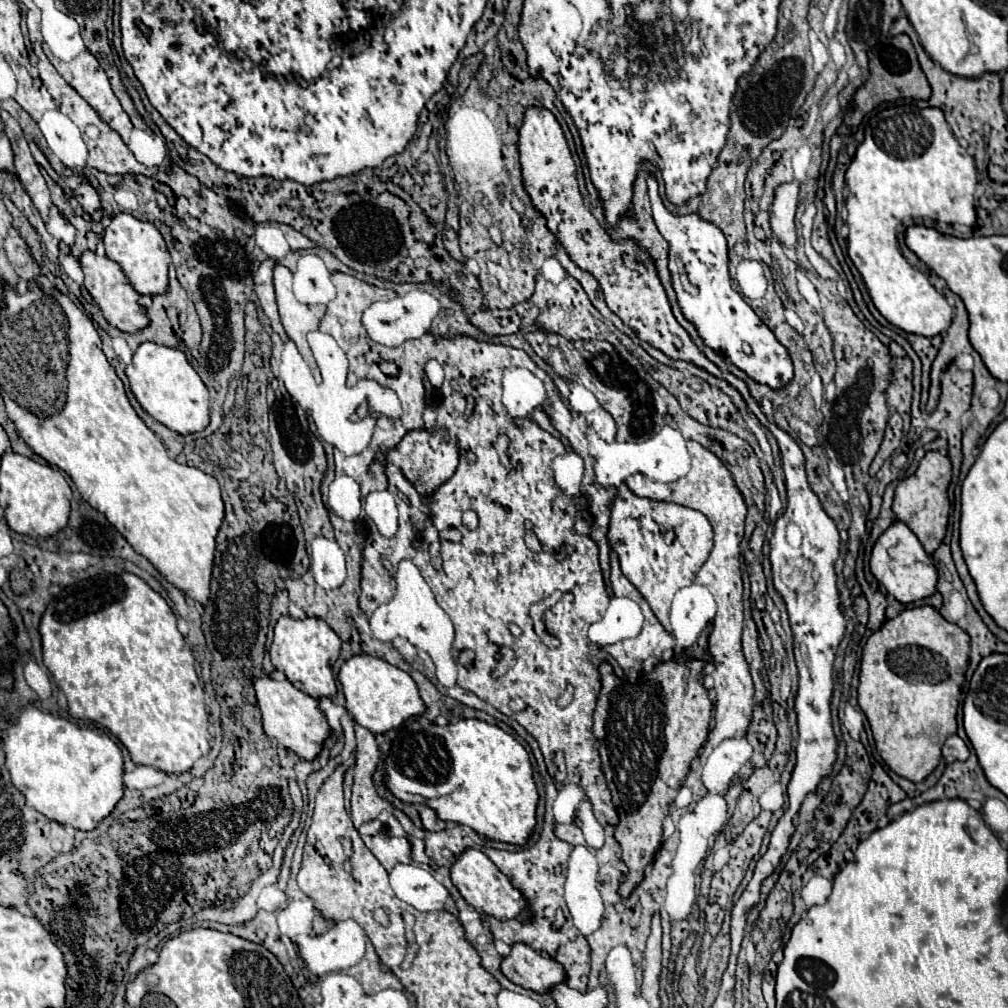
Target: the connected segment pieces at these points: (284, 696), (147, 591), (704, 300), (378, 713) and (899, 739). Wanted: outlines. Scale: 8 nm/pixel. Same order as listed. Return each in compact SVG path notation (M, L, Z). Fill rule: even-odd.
M269 676L255 678L255 692L257 692L257 704L263 714L263 730L269 738L277 740L287 750L293 750L303 760L315 760L325 740L331 736L331 728L327 724L325 714L319 708L319 702L305 692L297 690L289 680L273 680Z
M121 572L121 574L101 574L101 576L93 576L87 580L81 580L69 588L65 588L59 596L55 596L43 618L41 618L41 640L43 640L43 664L50 673L52 682L67 696L67 704L69 704L69 714L73 718L81 718L81 720L93 720L97 724L101 724L103 728L107 728L111 734L115 734L119 738L119 742L129 750L131 760L135 764L143 764L143 766L153 766L159 768L167 774L181 774L187 772L195 760L199 760L201 756L205 756L209 752L209 716L205 712L205 700L203 700L203 686L201 680L195 672L195 658L191 652L191 646L187 644L187 640L183 638L183 634L177 630L177 618L173 614L173 610L169 608L169 604L139 576L131 574L131 572Z
M649 174L647 178L647 188L653 220L661 236L669 242L669 270L685 318L697 326L707 346L729 358L755 382L767 384L771 388L781 388L793 376L791 358L785 346L761 322L761 318L751 310L741 294L733 290L729 276L729 250L723 232L715 224L703 220L699 214L671 214L657 192L657 180L653 174ZM743 342L751 346L751 354L743 352Z
M353 656L339 670L339 682L345 694L345 708L353 714L355 722L373 734L385 734L393 728L399 728L411 716L419 716L425 712L425 704L419 698L417 686L411 676L397 666L387 664L375 656Z
M931 606L907 608L897 618L887 620L879 632L871 634L863 646L859 672L859 706L865 712L875 746L885 764L899 776L921 782L941 760L941 744L957 732L959 692L965 680L969 660L969 636L955 624L949 624Z

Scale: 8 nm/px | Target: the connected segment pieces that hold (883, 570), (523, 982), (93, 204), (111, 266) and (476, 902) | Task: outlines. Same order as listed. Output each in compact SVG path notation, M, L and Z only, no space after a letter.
M893 522L875 542L871 552L871 572L875 580L883 584L887 594L899 600L901 604L931 596L937 584L937 570L933 566L931 556L923 550L917 536L903 522Z
M513 944L501 962L501 972L513 982L533 992L547 992L553 984L565 980L565 970L553 958L537 954L527 944Z
M79 184L79 188L75 188L73 190L73 196L75 196L75 200L83 206L83 210L87 212L87 214L93 214L95 210L99 210L101 208L101 204L99 204L99 194L95 192L95 188L91 186L91 184Z
M85 252L79 258L79 264L85 272L85 288L89 290L95 304L101 308L105 320L111 326L115 326L127 334L135 334L135 332L141 332L143 328L147 328L151 324L147 312L139 306L137 290L131 286L131 282L127 280L127 276L123 274L123 270L117 262L109 260L107 256L97 256L95 252Z
M465 848L465 852L461 852L453 866L451 866L451 880L457 886L457 890L461 892L461 896L477 910L483 910L489 916L495 916L499 920L509 920L519 916L519 912L525 908L525 898L519 894L519 890L515 890L509 882L509 878L505 874L501 874L497 870L497 866L479 850L479 848Z

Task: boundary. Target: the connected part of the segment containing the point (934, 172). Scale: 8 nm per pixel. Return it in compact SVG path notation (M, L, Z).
M881 104L869 116L865 124L865 138L857 146L857 152L845 172L847 182L847 226L849 226L849 244L847 252L855 268L865 280L867 292L881 312L881 316L893 326L919 334L919 336L937 336L947 330L951 324L953 308L947 304L943 294L939 294L929 282L927 276L915 270L903 254L897 250L895 228L902 222L905 227L924 225L927 220L941 224L975 224L975 186L977 170L973 156L967 154L951 134L951 128L939 108L917 108L915 104Z

